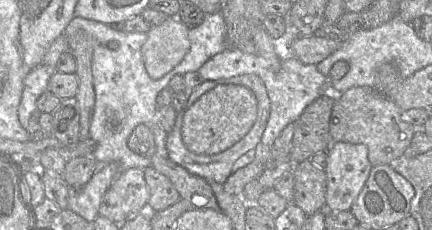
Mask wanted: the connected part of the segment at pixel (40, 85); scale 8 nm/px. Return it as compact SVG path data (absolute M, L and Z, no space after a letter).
M38 65L24 79L22 97L18 107L18 118L20 124L26 130L31 115L37 111L37 99L48 90L48 83L54 72L56 72L56 66Z

